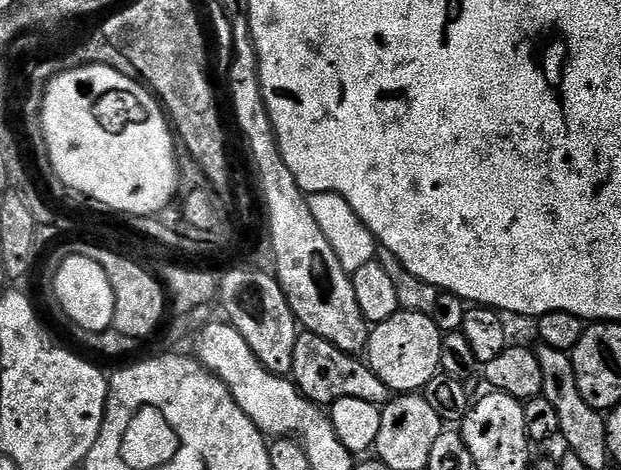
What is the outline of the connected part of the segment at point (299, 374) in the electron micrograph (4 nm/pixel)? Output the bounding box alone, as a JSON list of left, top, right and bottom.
[290,331,393,407]

